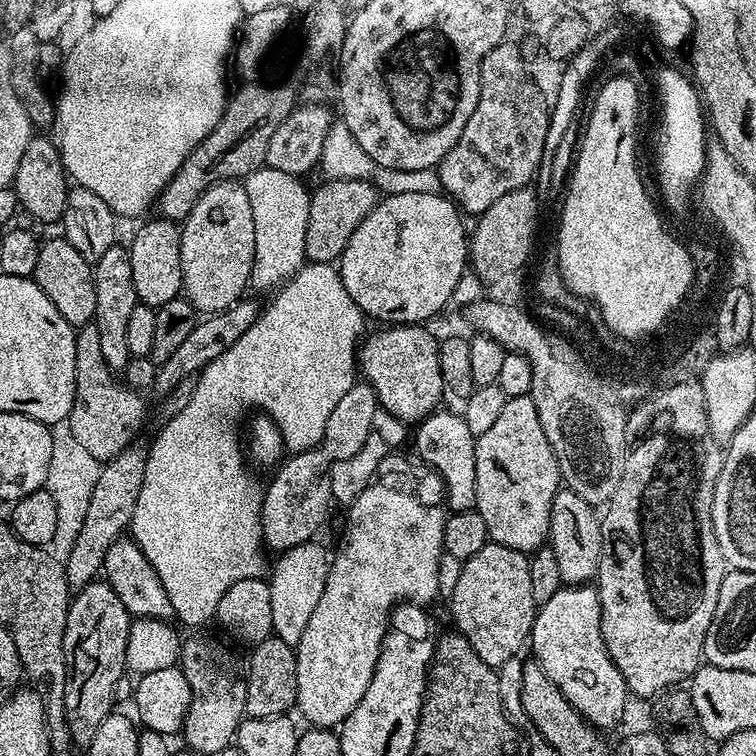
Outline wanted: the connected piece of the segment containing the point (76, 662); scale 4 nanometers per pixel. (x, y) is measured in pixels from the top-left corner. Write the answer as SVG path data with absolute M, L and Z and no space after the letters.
M97 578L71 597L66 614L65 652L65 716L66 725L76 746L94 742L98 726L114 712L114 686L126 674L126 646L133 617L118 595L103 579Z

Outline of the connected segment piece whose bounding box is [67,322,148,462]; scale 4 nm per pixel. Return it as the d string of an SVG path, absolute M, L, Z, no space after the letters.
M96 323L84 325L76 332L74 342L74 382L76 393L67 422L73 430L74 437L86 446L96 460L107 462L122 450L133 447L136 435L148 416L148 408L144 405L145 397L135 388L123 383L117 373L106 366L106 358L102 358L102 346Z

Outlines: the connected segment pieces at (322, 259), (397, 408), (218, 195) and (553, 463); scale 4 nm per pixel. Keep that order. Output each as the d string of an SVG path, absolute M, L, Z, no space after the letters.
M328 180L311 195L310 218L307 219L305 259L309 263L335 263L366 214L379 203L379 191L369 180Z
M415 324L388 326L383 330L369 335L359 345L359 375L373 388L379 407L388 411L389 417L401 422L425 420L441 407L440 399L446 396L442 366L438 362L440 340Z
M220 180L214 186L210 186L206 190L206 194L202 194L198 198L198 202L194 202L194 210L190 210L188 217L182 221L180 253L182 254L182 274L184 275L183 291L186 293L187 300L195 306L197 313L211 314L220 312L223 308L229 308L231 304L236 303L245 295L244 287L249 287L252 278L252 267L254 266L254 213L250 210L250 198L246 195L243 183L235 180Z
M531 395L509 396L502 414L486 434L476 437L476 506L488 531L488 540L494 544L510 546L514 550L531 554L545 547L550 526L550 510L557 492L561 491L560 467L550 442L538 422Z

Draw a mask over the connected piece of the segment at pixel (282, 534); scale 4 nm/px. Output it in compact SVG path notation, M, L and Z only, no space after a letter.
M322 447L291 453L276 469L269 486L265 487L260 525L265 545L272 551L283 552L311 541L323 524L333 496L330 467L333 455Z

